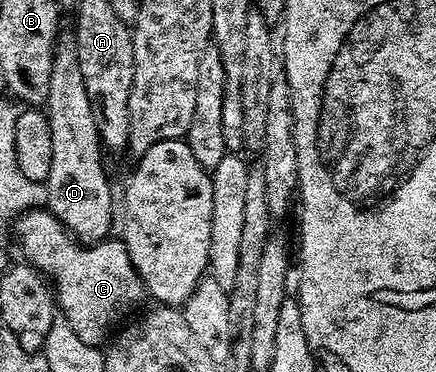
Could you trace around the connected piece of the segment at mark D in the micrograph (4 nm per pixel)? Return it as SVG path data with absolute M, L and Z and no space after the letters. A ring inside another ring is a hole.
M59 32L58 44L54 46L52 59L52 79L48 79L48 95L44 112L52 131L52 171L48 171L45 181L46 204L50 214L83 243L93 243L111 236L110 224L115 224L114 193L110 190L110 181L106 178L106 169L102 166L104 146L98 139L96 119L92 119L92 103L88 103L88 90L84 87L84 75L80 75L78 58L78 39L73 32Z

